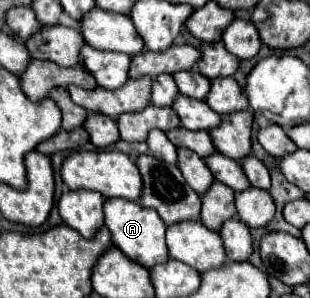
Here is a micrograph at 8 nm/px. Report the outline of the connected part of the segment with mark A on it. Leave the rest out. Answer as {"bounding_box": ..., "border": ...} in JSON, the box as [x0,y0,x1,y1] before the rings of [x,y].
{"bounding_box":[104,198,168,268],"border":[[[106,198],[104,200],[104,224],[110,230],[112,244],[122,250],[130,260],[138,262],[144,268],[152,268],[156,264],[166,262],[168,250],[166,250],[166,224],[160,220],[160,216],[152,208],[144,208],[138,202],[122,200],[122,198]]]}

